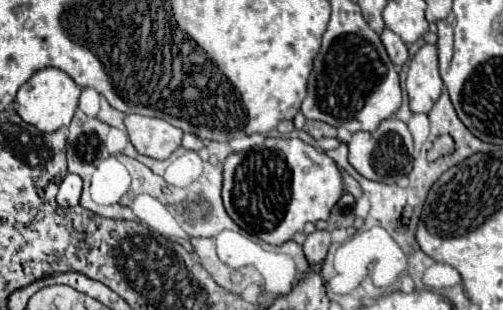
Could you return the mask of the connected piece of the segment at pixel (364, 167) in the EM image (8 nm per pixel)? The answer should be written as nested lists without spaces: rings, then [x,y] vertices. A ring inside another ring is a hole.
[[[395,117],[381,121],[373,133],[353,133],[349,141],[349,163],[367,179],[379,183],[397,183],[399,177],[411,173],[413,161],[413,139],[407,125]]]

